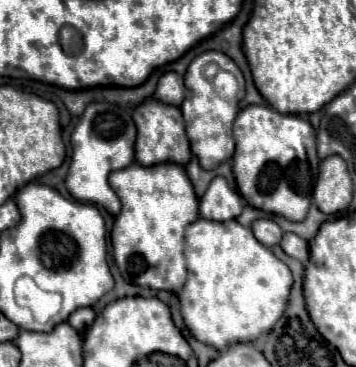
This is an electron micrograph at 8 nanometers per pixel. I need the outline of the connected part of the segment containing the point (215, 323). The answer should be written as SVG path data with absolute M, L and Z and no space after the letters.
M199 217L185 231L187 283L179 293L181 315L193 337L215 349L229 343L255 341L285 311L293 277L269 247L261 245L249 227L233 221L207 221Z

